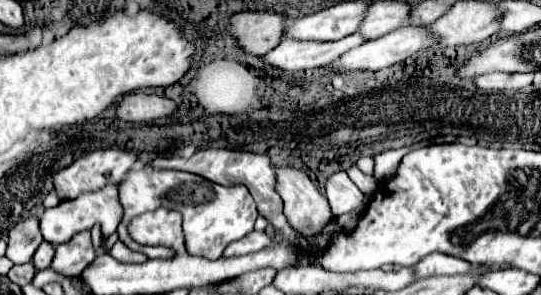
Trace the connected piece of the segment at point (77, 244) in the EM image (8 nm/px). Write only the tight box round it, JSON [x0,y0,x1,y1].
[51,234,95,276]

